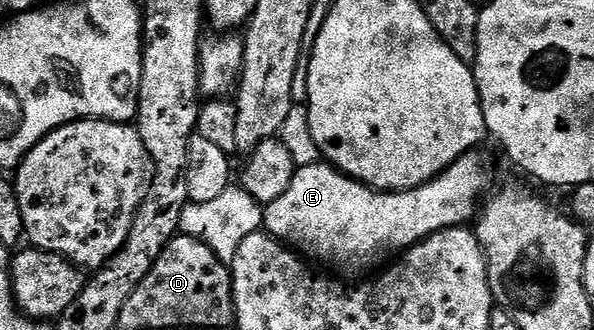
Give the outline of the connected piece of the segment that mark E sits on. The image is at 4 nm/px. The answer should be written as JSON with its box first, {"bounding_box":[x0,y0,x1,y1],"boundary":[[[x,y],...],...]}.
{"bounding_box":[263,150,488,277],"boundary":[[[473,150],[460,156],[439,176],[405,192],[377,192],[376,189],[368,188],[362,182],[350,179],[346,173],[340,172],[327,162],[297,167],[284,193],[274,203],[265,207],[263,231],[269,236],[275,236],[277,240],[287,244],[297,253],[313,252],[322,263],[329,264],[333,268],[331,269],[333,273],[341,277],[363,277],[387,265],[393,258],[407,252],[430,234],[443,228],[459,228],[473,219],[478,201],[481,199],[480,191],[488,180],[484,160],[478,153],[479,151]]]}

